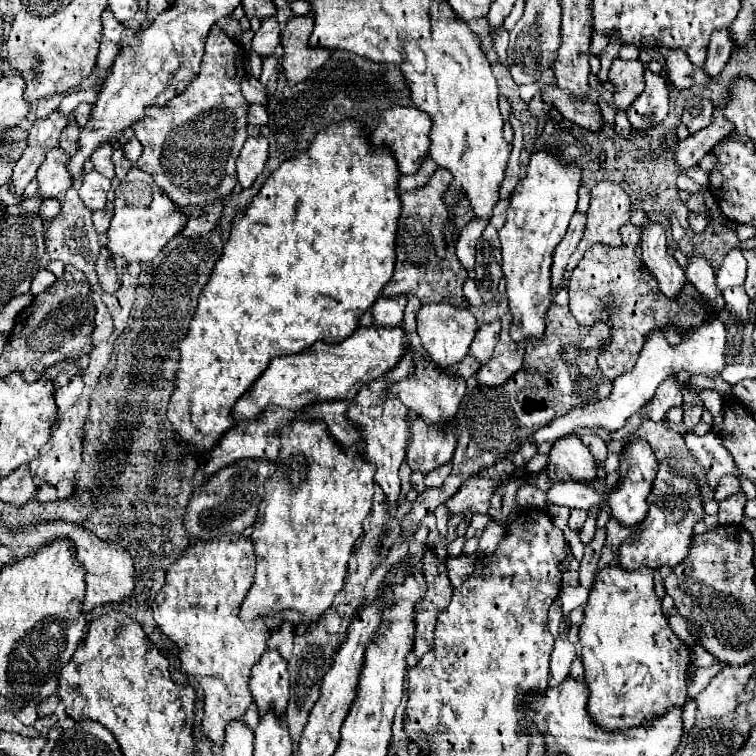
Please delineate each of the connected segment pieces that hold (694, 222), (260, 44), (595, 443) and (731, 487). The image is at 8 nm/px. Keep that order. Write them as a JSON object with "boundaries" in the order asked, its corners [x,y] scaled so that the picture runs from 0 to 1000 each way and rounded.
{"boundaries":[[[[913,280],[913,283],[910,283],[910,296],[913,296],[915,307],[926,310],[926,307],[931,307],[931,302],[934,302],[934,296],[937,296],[937,288],[934,288],[931,283],[921,283],[921,280]]],[[[362,21],[347,26],[347,34],[344,34],[344,40],[336,45],[331,63],[333,63],[339,71],[344,71],[347,77],[352,77],[352,74],[365,71],[368,58],[370,58],[370,34],[368,34],[368,26],[365,26]]],[[[775,574],[775,577],[767,577],[767,582],[772,585],[772,590],[783,598],[783,603],[791,608],[791,611],[799,611],[802,608],[802,585],[788,577],[788,574]]],[[[955,630],[947,643],[947,661],[958,661],[979,648],[979,638],[974,630]]]]}

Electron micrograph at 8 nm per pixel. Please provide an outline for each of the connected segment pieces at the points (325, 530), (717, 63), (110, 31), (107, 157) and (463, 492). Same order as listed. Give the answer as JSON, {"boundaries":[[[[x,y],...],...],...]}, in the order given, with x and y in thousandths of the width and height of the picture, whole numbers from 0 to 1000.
{"boundaries":[[[[386,556],[370,571],[370,603],[365,608],[365,624],[352,638],[352,651],[341,672],[339,690],[333,696],[333,714],[339,728],[336,772],[325,786],[317,804],[320,820],[352,815],[354,831],[365,831],[376,820],[384,825],[410,825],[421,820],[442,796],[442,788],[452,780],[458,749],[471,714],[479,709],[479,693],[492,672],[495,614],[484,611],[476,598],[460,601],[434,571],[429,556]]],[[[960,37],[947,40],[939,50],[939,61],[937,61],[937,74],[934,74],[934,85],[931,93],[939,103],[947,103],[955,90],[960,87],[963,77],[968,71],[968,53],[966,53],[966,42]]],[[[138,13],[138,19],[135,19],[135,45],[138,45],[138,50],[143,50],[148,56],[159,56],[161,40],[164,40],[161,32],[143,13]]],[[[135,190],[124,204],[122,204],[122,217],[124,217],[124,225],[130,225],[132,230],[143,233],[143,235],[151,235],[151,220],[148,220],[148,190]]],[[[622,632],[611,646],[590,664],[593,685],[624,675],[627,680],[643,680],[648,672],[648,659],[656,651],[656,640],[638,632]]]]}

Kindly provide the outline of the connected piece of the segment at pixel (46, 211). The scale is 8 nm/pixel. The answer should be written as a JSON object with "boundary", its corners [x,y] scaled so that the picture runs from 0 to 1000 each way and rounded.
{"boundary":[[[56,265],[56,272],[53,272],[53,286],[58,291],[74,286],[79,280],[79,267],[77,265]]]}

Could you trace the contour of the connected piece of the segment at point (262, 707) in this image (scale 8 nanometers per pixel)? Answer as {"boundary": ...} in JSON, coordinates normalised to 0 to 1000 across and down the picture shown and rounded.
{"boundary":[[[352,860],[331,892],[333,923],[341,931],[344,947],[352,939],[373,944],[381,931],[381,876],[368,860]]]}

